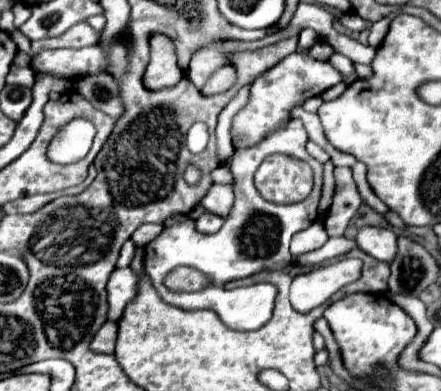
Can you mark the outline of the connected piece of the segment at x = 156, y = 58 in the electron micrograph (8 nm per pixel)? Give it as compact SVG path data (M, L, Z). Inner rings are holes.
M152 34L150 36L150 64L144 74L144 86L150 90L170 88L173 83L179 82L181 77L175 77L176 50L172 38L166 34Z

